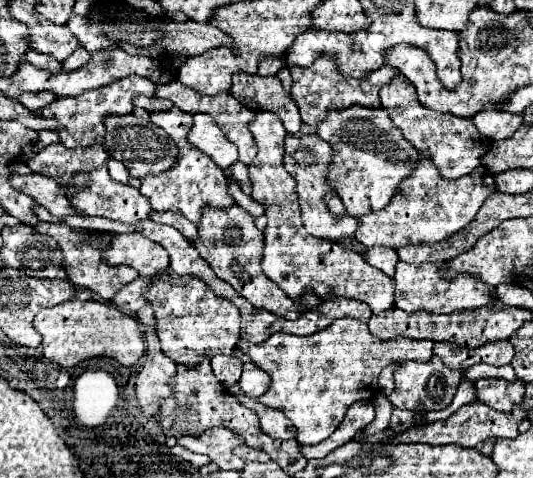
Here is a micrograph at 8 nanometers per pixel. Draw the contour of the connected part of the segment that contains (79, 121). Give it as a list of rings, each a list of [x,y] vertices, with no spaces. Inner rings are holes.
[[[129,76],[125,80],[113,82],[111,86],[105,88],[97,88],[97,90],[89,90],[77,98],[57,98],[53,100],[49,106],[41,108],[37,114],[41,114],[43,118],[55,118],[59,120],[65,128],[59,130],[61,142],[65,148],[77,148],[77,146],[93,146],[93,144],[103,144],[105,142],[105,120],[109,116],[121,116],[121,114],[129,114],[133,112],[133,98],[143,94],[143,96],[155,96],[157,84],[153,84],[151,80],[145,80],[141,76]]]

